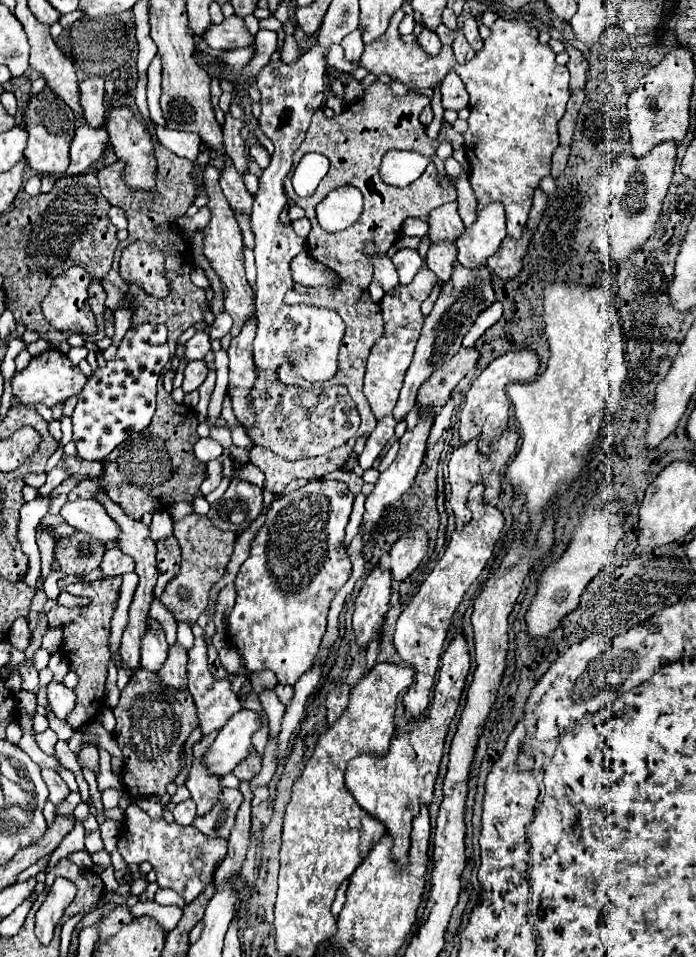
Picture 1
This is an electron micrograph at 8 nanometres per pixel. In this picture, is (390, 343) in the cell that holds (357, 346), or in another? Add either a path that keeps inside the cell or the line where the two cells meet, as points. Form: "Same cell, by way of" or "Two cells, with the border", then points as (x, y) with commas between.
Two cells, with the border (368, 400), (363, 392), (365, 364), (368, 362), (369, 354), (376, 341), (379, 341), (380, 337), (384, 336), (385, 331), (379, 304)

